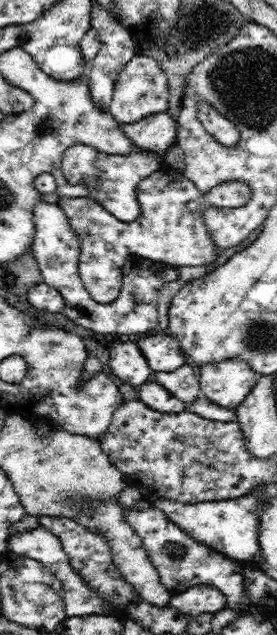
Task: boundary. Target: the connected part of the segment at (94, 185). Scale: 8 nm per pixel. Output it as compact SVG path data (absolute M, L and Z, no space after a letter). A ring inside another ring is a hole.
M74 144L62 154L62 174L72 185L89 185L89 197L93 197L121 222L137 220L140 215L135 188L140 180L151 176L159 169L163 154L155 151L137 151L126 155L113 155L101 152L92 146Z

